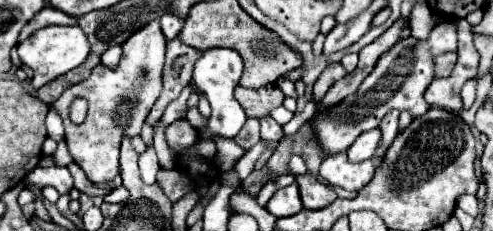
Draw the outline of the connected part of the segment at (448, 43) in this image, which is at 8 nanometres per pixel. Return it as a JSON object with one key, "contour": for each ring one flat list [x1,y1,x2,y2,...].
{"contour":[[440,22,432,29,432,34,428,40,420,42,416,38,406,38,402,42,398,42,396,46,392,46,376,64,376,68,368,74,368,78,364,78,364,82,360,84,358,92,348,96,344,102,340,102,338,106,326,110,326,112,316,112,314,118,308,122,310,128,314,130,320,148,328,150,330,154,348,150,354,140,358,138,358,134,372,130,380,124,380,120,384,118,384,114,388,110,406,110,410,112,412,118,420,118,426,114,426,110,430,108,424,100,424,92,428,88,428,84,434,80,434,58,438,54,456,50,456,24,454,22]]}

